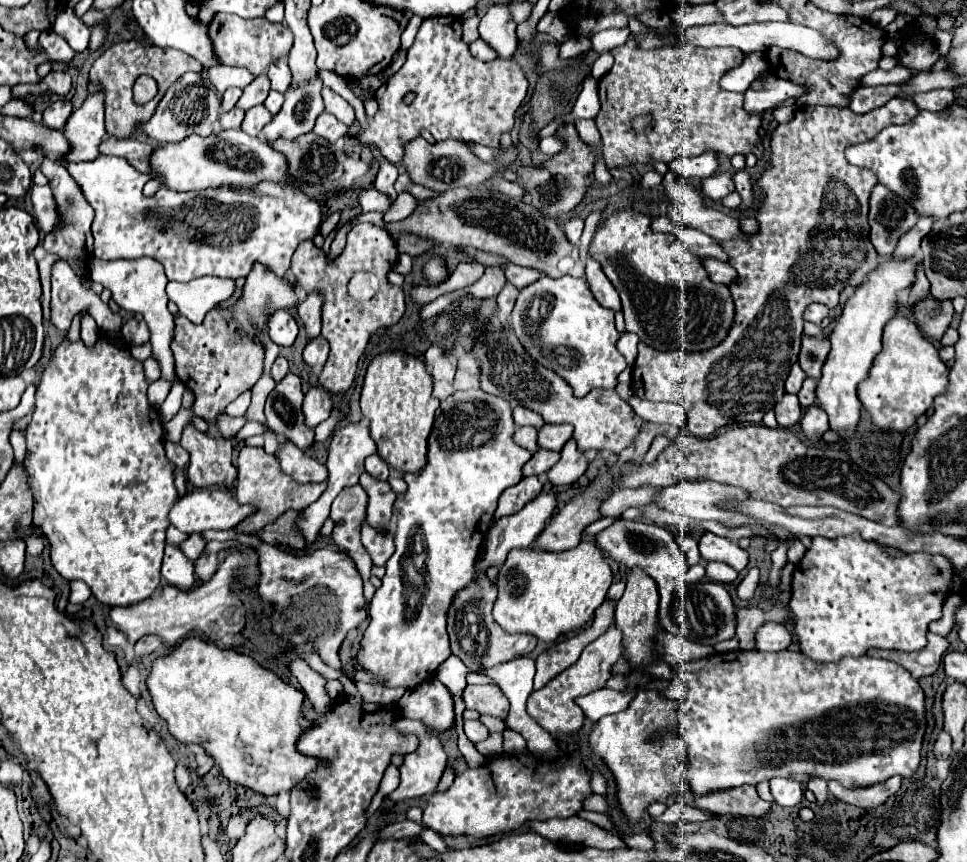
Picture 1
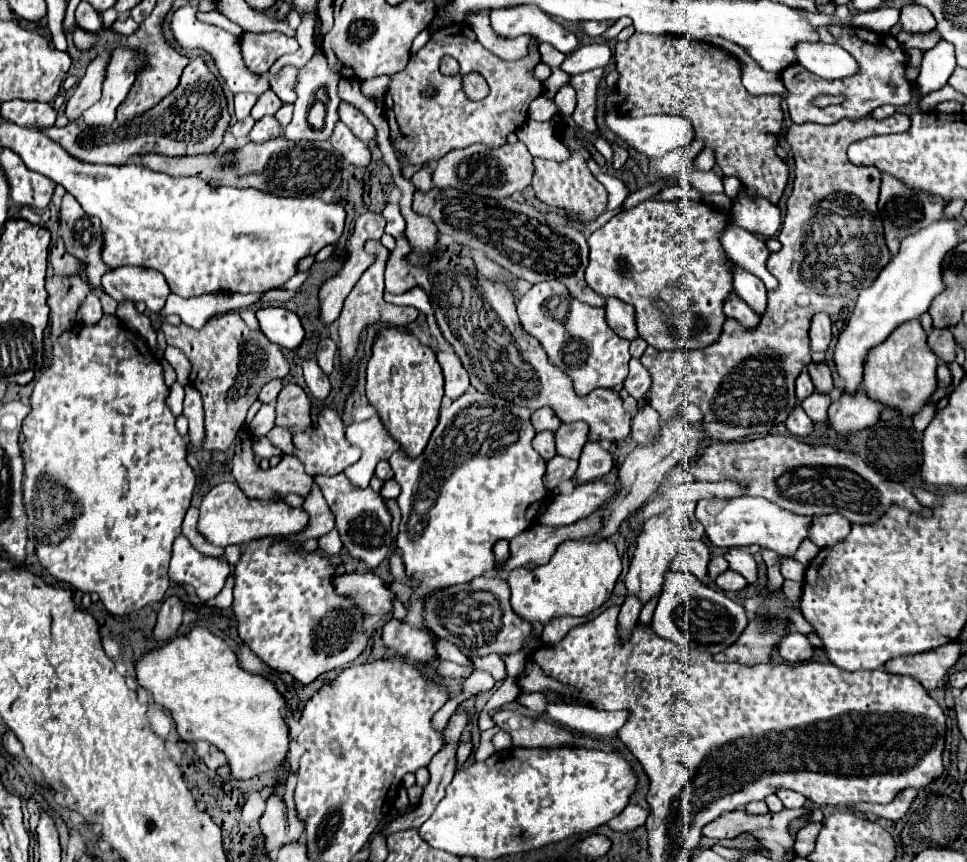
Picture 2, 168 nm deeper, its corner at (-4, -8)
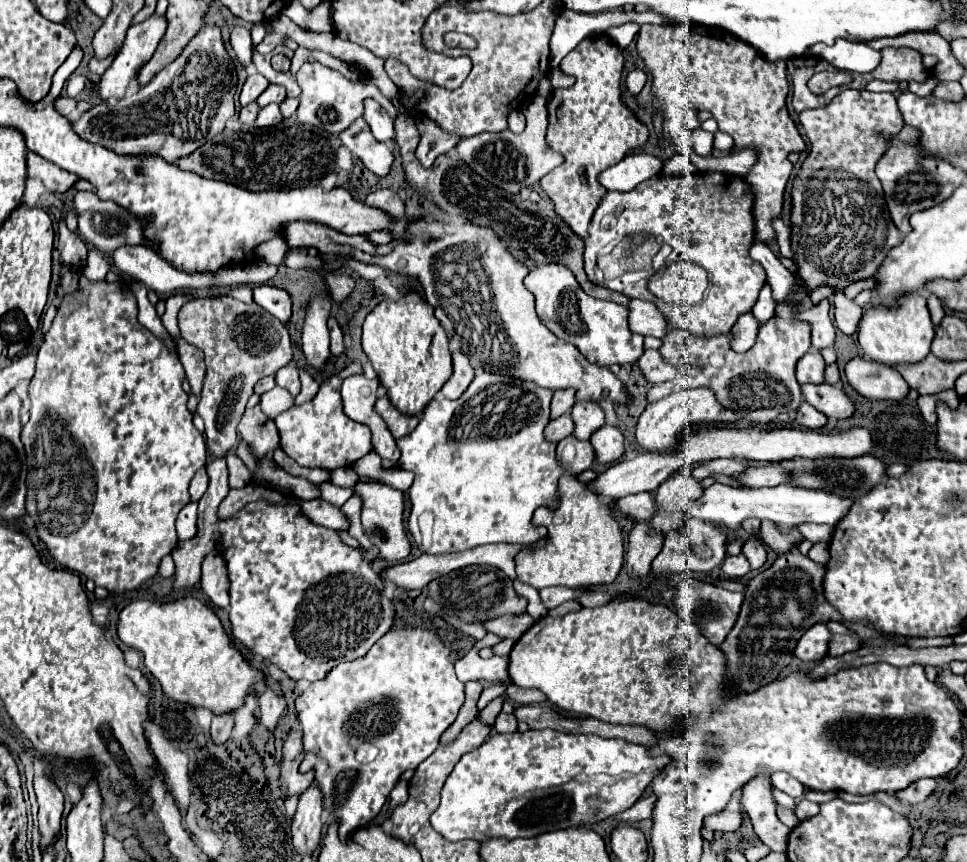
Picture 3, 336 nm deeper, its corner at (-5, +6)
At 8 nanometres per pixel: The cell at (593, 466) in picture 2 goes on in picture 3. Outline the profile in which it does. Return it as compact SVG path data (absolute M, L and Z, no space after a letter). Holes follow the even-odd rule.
M604 426L604 428L596 430L592 434L590 442L596 452L596 462L602 462L602 464L618 462L626 452L624 434L616 426Z

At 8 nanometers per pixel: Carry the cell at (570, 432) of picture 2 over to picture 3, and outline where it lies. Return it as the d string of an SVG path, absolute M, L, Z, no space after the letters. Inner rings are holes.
M592 400L576 402L576 406L572 408L572 420L576 424L574 436L578 440L588 440L592 432L604 426L604 410L600 408L598 402Z

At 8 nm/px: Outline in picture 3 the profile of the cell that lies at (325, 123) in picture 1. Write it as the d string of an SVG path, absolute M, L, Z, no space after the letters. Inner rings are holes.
M358 118L348 130L342 134L342 144L362 160L362 164L374 172L376 176L388 176L392 170L394 154L386 148L384 142L378 142L364 118Z

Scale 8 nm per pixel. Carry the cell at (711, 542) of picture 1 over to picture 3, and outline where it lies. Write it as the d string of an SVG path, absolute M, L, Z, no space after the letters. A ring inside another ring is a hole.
M756 536L746 540L746 544L742 548L742 554L748 558L752 568L762 568L762 564L766 562L766 548L764 548L762 540L756 538Z

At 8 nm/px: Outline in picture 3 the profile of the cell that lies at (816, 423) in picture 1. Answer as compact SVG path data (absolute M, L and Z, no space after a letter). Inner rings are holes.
M854 358L846 364L850 386L872 400L904 400L910 392L908 382L886 364L876 364L868 358Z

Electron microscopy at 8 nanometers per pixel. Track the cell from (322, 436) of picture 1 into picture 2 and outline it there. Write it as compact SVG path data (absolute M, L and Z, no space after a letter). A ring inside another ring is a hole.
M275 428L275 430L271 430L271 434L267 434L267 440L269 440L275 448L279 448L283 454L295 456L295 444L293 444L293 436L291 436L289 430L285 430L285 428Z

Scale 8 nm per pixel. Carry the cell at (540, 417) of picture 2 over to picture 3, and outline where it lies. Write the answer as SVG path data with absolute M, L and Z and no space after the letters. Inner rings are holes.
M574 388L556 390L554 398L552 398L552 418L560 418L564 414L570 414L574 404L576 404L576 390Z

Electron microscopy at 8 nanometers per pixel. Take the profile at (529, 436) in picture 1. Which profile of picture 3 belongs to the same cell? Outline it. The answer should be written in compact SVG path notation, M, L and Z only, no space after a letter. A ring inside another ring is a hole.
M566 414L566 416L560 416L560 418L556 418L556 420L550 420L550 424L546 426L544 434L546 434L546 438L548 438L550 442L556 442L556 444L558 444L562 438L566 438L566 436L572 434L572 428L574 428L572 418Z

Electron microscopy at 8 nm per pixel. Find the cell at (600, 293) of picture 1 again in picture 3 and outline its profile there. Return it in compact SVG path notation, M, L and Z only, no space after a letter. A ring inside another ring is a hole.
M630 300L630 330L644 334L644 336L656 336L664 338L664 332L670 330L670 324L664 320L664 314L644 300Z

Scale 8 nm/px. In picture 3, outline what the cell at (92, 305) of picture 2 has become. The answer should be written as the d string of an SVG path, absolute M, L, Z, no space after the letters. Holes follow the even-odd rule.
M90 248L88 260L86 260L86 266L84 266L84 276L96 282L96 280L104 280L108 270L110 270L108 256L104 256L104 252L100 252L98 248Z

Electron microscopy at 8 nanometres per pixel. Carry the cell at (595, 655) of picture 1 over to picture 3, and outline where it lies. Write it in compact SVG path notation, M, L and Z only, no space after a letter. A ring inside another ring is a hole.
M646 520L632 526L626 550L626 568L632 578L644 578L650 572L650 564L660 554L662 542L662 536L652 536L652 532L648 532Z

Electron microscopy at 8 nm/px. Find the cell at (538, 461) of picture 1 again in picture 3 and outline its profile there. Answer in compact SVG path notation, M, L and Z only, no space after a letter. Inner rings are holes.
M568 436L558 442L558 460L562 462L562 468L572 474L580 474L594 464L594 452L590 442L576 440L574 436Z

